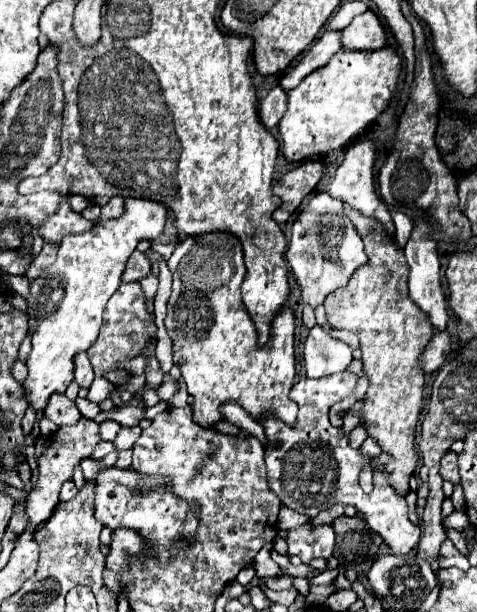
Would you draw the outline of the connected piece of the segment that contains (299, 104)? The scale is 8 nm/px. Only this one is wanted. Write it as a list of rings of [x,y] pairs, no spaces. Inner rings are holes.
[[[392,48],[374,52],[336,52],[330,62],[314,70],[298,88],[288,92],[288,110],[278,122],[282,150],[288,162],[302,162],[312,156],[342,148],[352,136],[362,134],[388,106],[402,70],[402,60]]]

